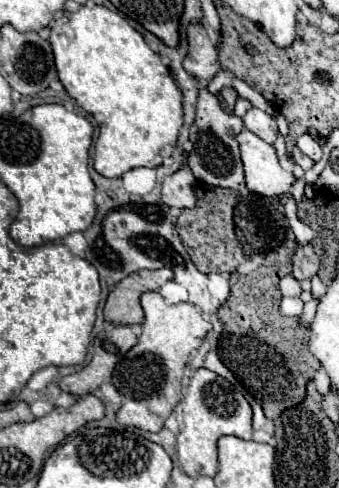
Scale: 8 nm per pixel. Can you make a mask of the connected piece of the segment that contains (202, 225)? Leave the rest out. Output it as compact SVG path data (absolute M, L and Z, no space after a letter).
M200 185L198 187L198 203L194 209L184 209L176 221L176 233L186 247L190 259L202 273L228 271L232 273L238 265L248 261L244 255L236 235L234 235L234 207L238 203L238 193L222 187Z

